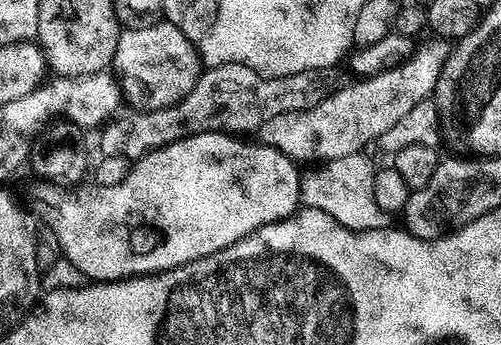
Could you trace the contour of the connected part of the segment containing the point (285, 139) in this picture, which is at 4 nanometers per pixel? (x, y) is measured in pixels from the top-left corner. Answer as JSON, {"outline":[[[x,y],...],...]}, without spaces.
{"outline":[[[430,37],[426,44],[419,46],[402,63],[395,67],[388,67],[385,71],[379,71],[377,75],[354,81],[351,87],[344,87],[340,91],[333,90],[326,98],[320,101],[320,105],[312,105],[312,109],[304,109],[296,113],[280,113],[280,117],[268,117],[264,125],[258,128],[257,138],[265,147],[275,147],[280,153],[290,156],[295,161],[301,159],[314,159],[310,161],[325,161],[327,159],[339,159],[349,155],[357,155],[367,150],[366,146],[377,144],[379,137],[388,133],[400,117],[406,116],[411,109],[416,109],[420,101],[433,96],[436,85],[440,81],[440,73],[447,70],[450,63],[451,44],[447,40]]]}

